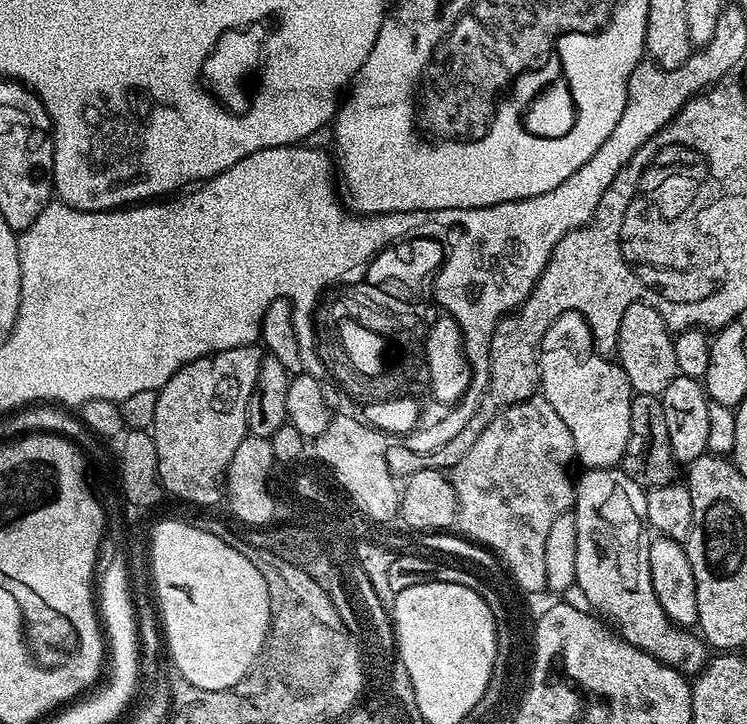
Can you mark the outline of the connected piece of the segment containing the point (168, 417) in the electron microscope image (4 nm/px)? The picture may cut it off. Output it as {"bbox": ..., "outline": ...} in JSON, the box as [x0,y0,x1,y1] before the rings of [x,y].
{"bbox":[150,344,265,504],"outline":[[[247,344],[246,346],[238,346],[234,350],[222,350],[215,352],[212,356],[203,356],[194,362],[184,365],[173,374],[173,376],[164,384],[164,387],[156,392],[158,398],[158,407],[154,410],[154,422],[150,429],[150,435],[154,446],[158,450],[158,474],[160,475],[160,483],[166,490],[178,493],[178,498],[182,502],[192,504],[212,504],[216,499],[221,499],[222,485],[225,483],[228,467],[234,458],[234,450],[238,450],[238,446],[249,435],[248,423],[246,422],[246,406],[250,402],[250,394],[254,390],[254,382],[258,382],[258,366],[262,362],[265,353],[261,351],[256,344]]]}

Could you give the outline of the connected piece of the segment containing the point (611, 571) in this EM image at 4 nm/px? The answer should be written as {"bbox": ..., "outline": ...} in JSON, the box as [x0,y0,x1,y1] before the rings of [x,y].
{"bbox":[574,466,706,672],"outline":[[[620,466],[590,468],[583,474],[585,476],[574,484],[574,515],[578,522],[575,584],[586,594],[591,611],[603,617],[626,642],[680,672],[699,672],[706,663],[703,639],[672,623],[650,582],[650,529],[645,489]]]}

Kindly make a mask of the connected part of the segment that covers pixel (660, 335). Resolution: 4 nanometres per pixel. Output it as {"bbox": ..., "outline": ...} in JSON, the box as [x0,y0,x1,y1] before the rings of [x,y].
{"bbox":[615,300,676,396],"outline":[[[636,300],[622,314],[622,322],[618,326],[615,359],[620,369],[626,374],[633,393],[641,392],[658,396],[670,386],[676,377],[676,363],[674,362],[674,336],[668,323],[654,310],[654,306],[646,306],[646,302]]]}

